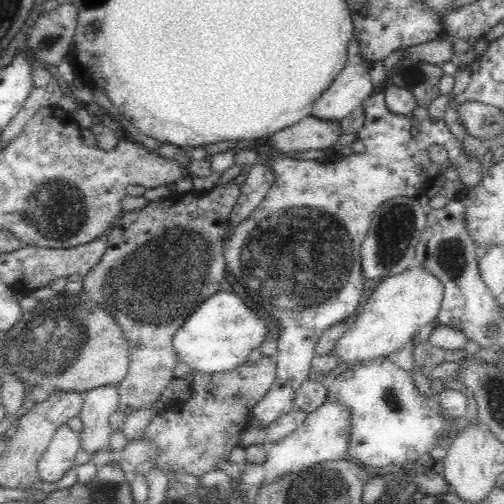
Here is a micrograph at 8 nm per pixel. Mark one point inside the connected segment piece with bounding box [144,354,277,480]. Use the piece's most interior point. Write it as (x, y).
(219, 409)

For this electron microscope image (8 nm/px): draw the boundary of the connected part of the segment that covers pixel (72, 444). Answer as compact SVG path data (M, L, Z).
M68 424L60 426L37 462L38 480L52 483L60 480L74 465L74 456L80 446L80 433L70 429Z

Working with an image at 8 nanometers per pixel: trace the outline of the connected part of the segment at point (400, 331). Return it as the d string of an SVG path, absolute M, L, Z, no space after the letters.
M420 266L384 278L372 291L368 301L362 304L362 312L353 317L355 322L338 338L329 354L338 358L338 364L348 365L385 359L390 353L412 343L421 328L435 322L442 296L440 280Z

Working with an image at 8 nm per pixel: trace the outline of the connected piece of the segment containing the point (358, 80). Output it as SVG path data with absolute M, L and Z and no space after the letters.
M363 59L353 65L347 64L332 85L316 99L310 114L334 122L352 114L372 94L370 69L371 65Z

